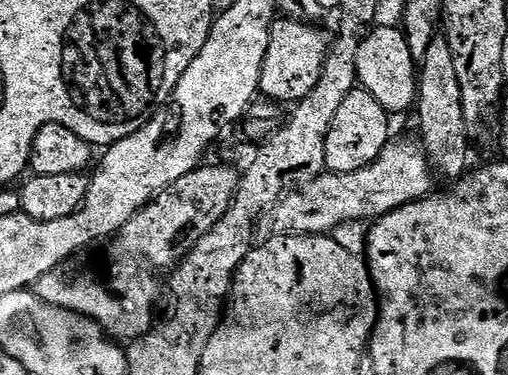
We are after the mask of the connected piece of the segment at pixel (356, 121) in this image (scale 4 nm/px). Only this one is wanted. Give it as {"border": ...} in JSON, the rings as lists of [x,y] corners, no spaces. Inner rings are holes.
{"border":[[[355,88],[339,106],[339,112],[327,131],[327,155],[325,167],[330,173],[350,173],[367,167],[380,157],[391,140],[389,134],[390,114],[363,88]]]}

